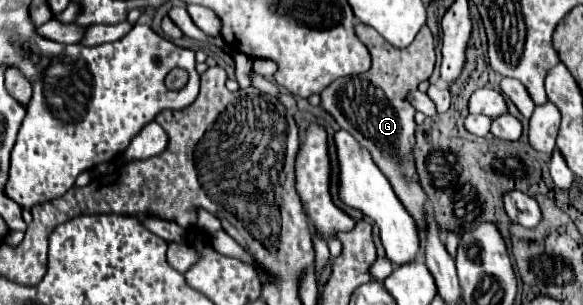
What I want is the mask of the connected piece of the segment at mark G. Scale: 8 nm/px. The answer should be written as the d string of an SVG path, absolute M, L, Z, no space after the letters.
M362 22L354 24L356 36L366 44L372 56L372 68L358 76L346 76L334 80L320 94L320 108L328 112L336 124L350 132L366 150L370 150L376 166L390 180L398 200L410 212L416 222L418 236L422 240L422 228L426 228L426 216L422 216L422 208L428 206L428 198L420 184L416 184L416 164L412 156L414 148L414 108L406 100L406 94L422 80L428 80L434 70L434 38L428 26L422 26L418 36L408 48L394 48L386 44L374 28L364 26Z

